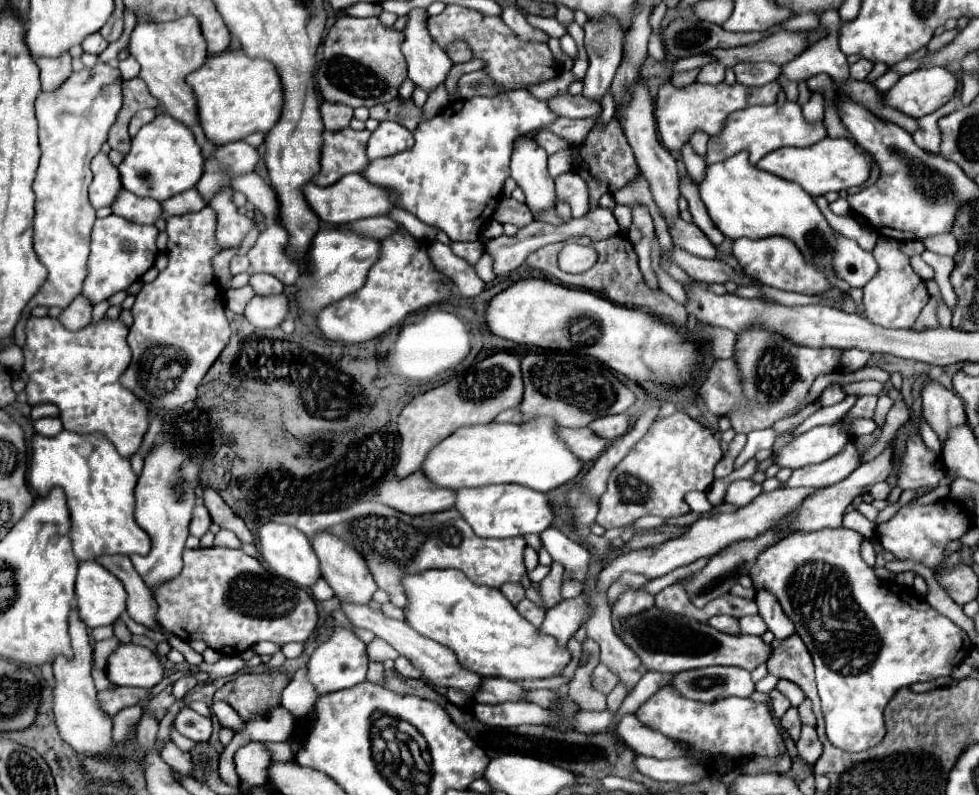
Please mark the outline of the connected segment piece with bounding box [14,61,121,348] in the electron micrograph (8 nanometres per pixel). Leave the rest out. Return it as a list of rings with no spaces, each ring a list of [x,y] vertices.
[[[97,63],[95,67],[85,67],[81,71],[73,71],[67,77],[67,83],[59,87],[59,91],[41,91],[35,101],[35,115],[39,121],[39,147],[41,161],[37,169],[37,177],[33,181],[35,191],[35,231],[33,231],[33,249],[39,261],[47,267],[47,281],[39,289],[39,293],[30,301],[23,317],[15,327],[15,344],[23,348],[26,341],[25,325],[31,318],[31,311],[37,305],[45,307],[67,307],[79,293],[81,285],[87,277],[87,257],[89,257],[89,235],[95,223],[95,209],[87,199],[87,189],[91,185],[91,159],[101,151],[101,145],[107,141],[107,131],[115,123],[115,117],[121,109],[121,73],[117,67],[107,63]]]

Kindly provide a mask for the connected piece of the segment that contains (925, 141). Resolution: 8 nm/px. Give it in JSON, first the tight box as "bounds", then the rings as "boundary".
{"bounds":[913,65,963,153],"boundary":[[[953,65],[951,69],[953,69],[953,73],[955,73],[955,77],[957,77],[955,97],[953,97],[949,103],[945,103],[943,107],[939,107],[937,111],[921,117],[921,119],[919,119],[919,129],[913,133],[915,143],[917,143],[921,149],[931,151],[931,153],[939,153],[939,143],[941,143],[941,133],[939,133],[937,121],[939,121],[943,115],[949,115],[951,111],[963,107],[963,105],[961,105],[961,91],[963,91],[963,81],[961,81],[961,79],[963,79],[963,71],[961,71],[961,67],[957,67],[957,65]]]}

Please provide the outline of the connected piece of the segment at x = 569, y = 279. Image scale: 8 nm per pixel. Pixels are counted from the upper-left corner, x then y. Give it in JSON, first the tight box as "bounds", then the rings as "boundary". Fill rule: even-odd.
{"bounds":[527,235,687,329],"boundary":[[[613,235],[613,237],[609,237],[609,239],[605,239],[605,241],[597,241],[597,243],[593,243],[593,241],[591,241],[591,239],[587,239],[587,237],[569,237],[569,239],[567,239],[567,241],[563,241],[563,243],[551,243],[551,245],[545,245],[545,247],[541,247],[541,249],[537,249],[535,253],[531,253],[531,255],[527,257],[527,265],[529,265],[529,267],[533,267],[533,269],[539,269],[539,271],[545,271],[549,277],[557,279],[557,281],[559,281],[559,283],[563,283],[563,285],[589,289],[589,291],[593,291],[593,293],[599,293],[599,295],[607,297],[609,301],[613,301],[613,303],[617,303],[617,305],[625,305],[625,307],[633,307],[633,309],[647,311],[647,313],[651,313],[651,315],[659,317],[659,319],[669,321],[671,325],[675,325],[675,327],[679,327],[679,329],[683,329],[683,327],[685,327],[685,321],[687,321],[687,311],[685,311],[685,307],[683,307],[683,305],[679,305],[679,303],[675,303],[675,301],[673,301],[667,293],[663,293],[663,291],[651,291],[651,289],[647,289],[647,285],[643,283],[641,271],[639,271],[639,267],[637,267],[637,255],[635,255],[635,251],[633,251],[633,245],[631,245],[631,241],[629,241],[627,237],[623,237],[623,235]],[[565,243],[593,245],[593,247],[597,249],[597,253],[599,253],[597,263],[595,263],[589,271],[579,273],[579,275],[571,275],[571,273],[561,271],[561,269],[557,267],[557,253],[561,251],[561,247],[563,247]]]}

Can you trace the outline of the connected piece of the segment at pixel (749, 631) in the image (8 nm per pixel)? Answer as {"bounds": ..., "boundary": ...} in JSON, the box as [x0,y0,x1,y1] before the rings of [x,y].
{"bounds":[739,615,767,635],"boundary":[[[747,615],[739,619],[741,623],[741,635],[763,635],[767,631],[767,625],[763,623],[761,615]]]}

